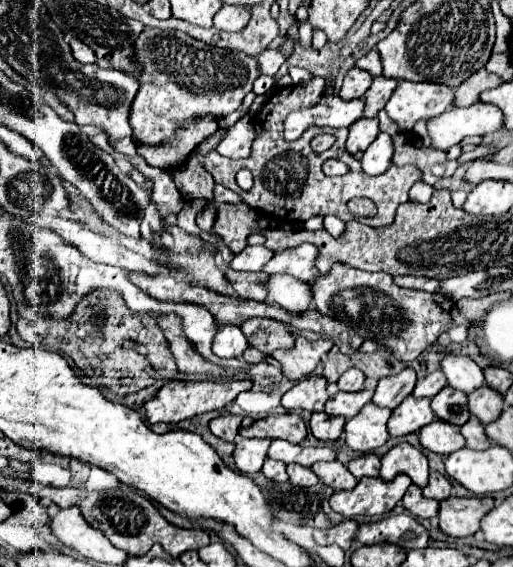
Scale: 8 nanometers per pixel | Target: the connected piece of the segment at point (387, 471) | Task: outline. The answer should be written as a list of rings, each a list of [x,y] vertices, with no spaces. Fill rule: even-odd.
[[[399,444],[393,446],[383,458],[381,458],[381,472],[379,476],[389,482],[397,474],[407,474],[413,484],[423,488],[429,478],[429,466],[427,466],[427,456],[417,450],[411,444]]]

